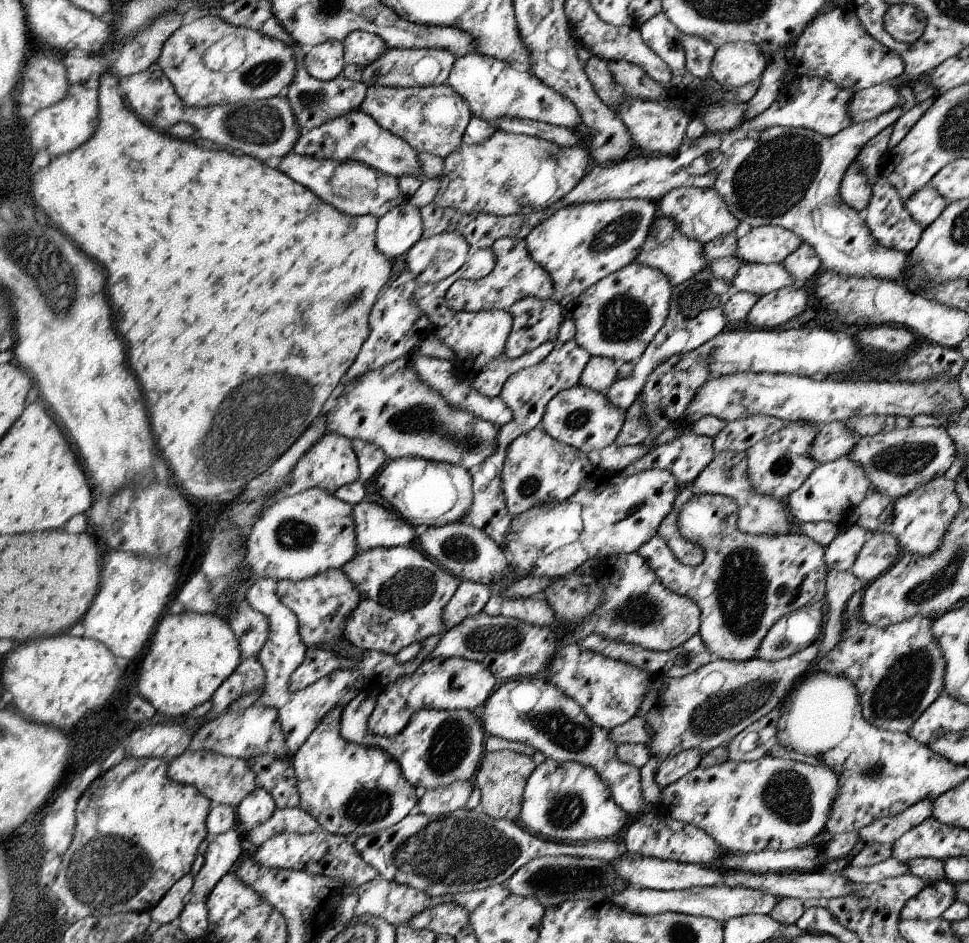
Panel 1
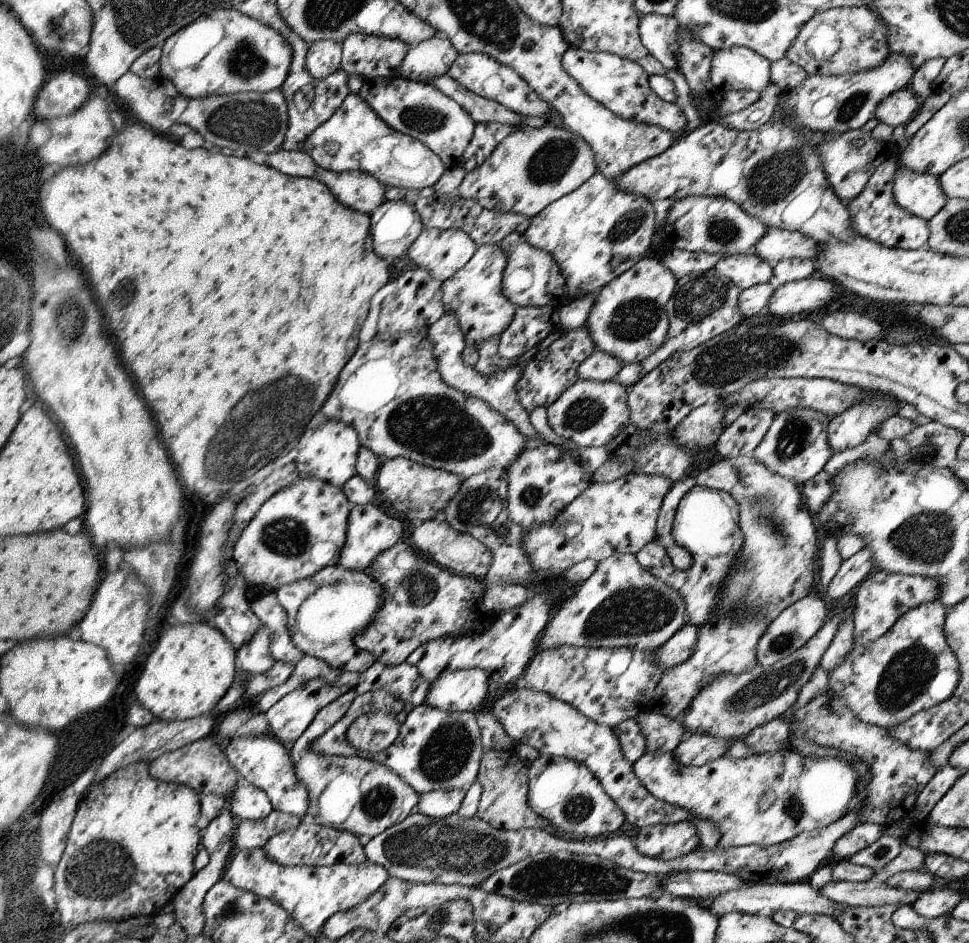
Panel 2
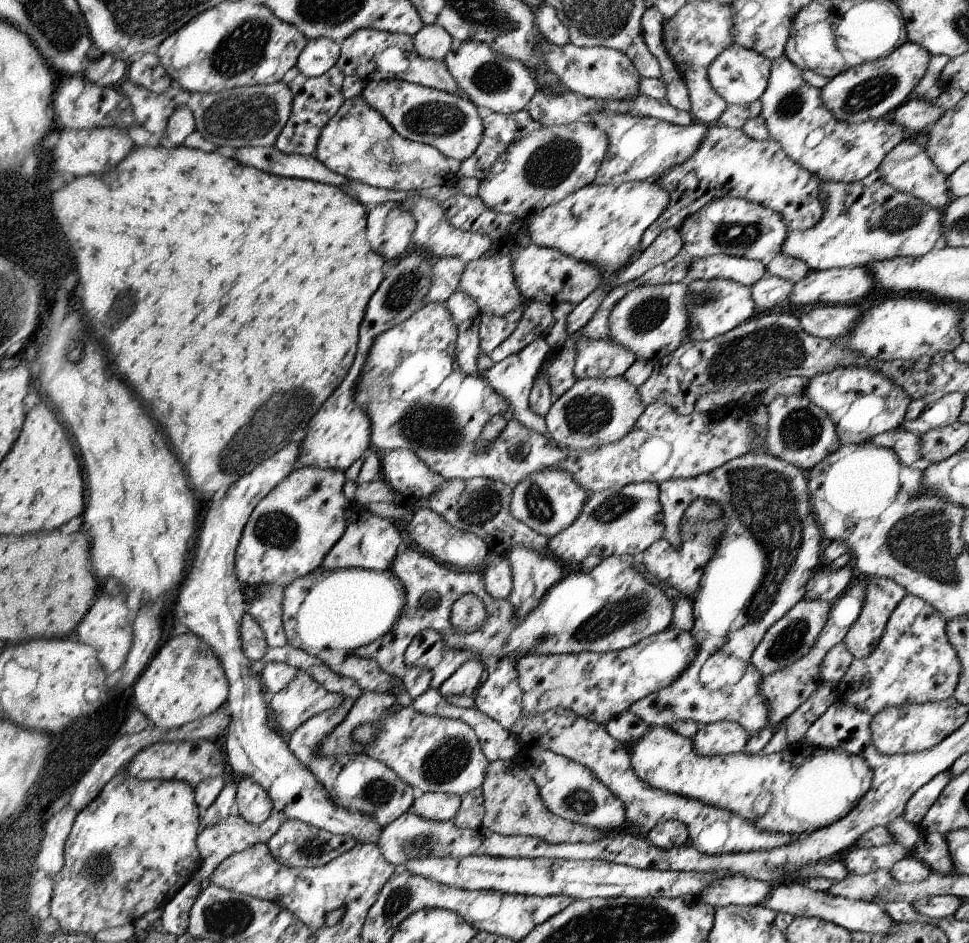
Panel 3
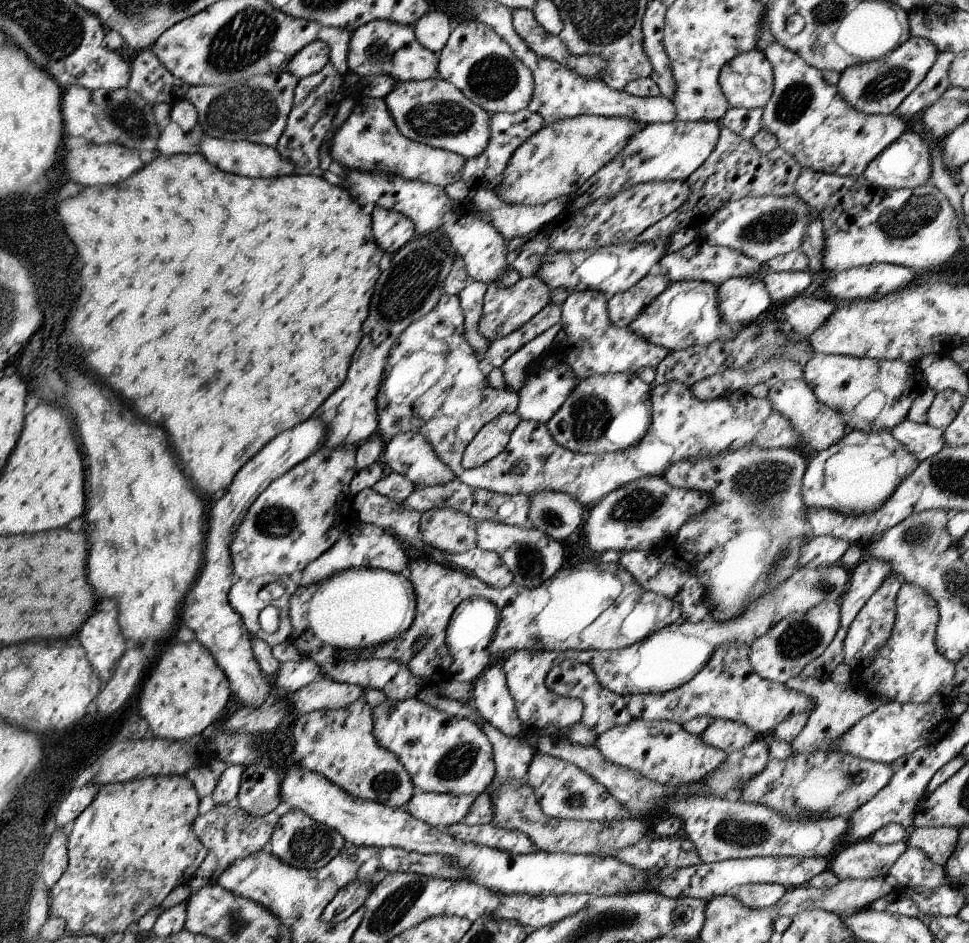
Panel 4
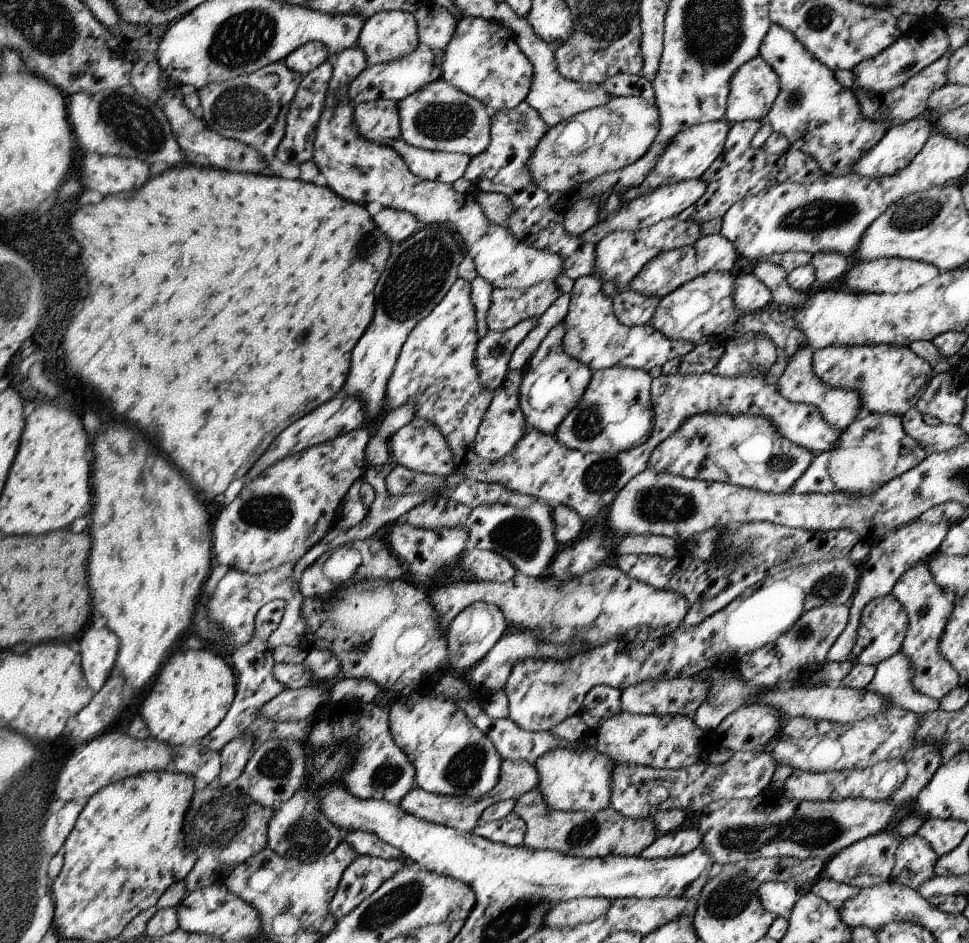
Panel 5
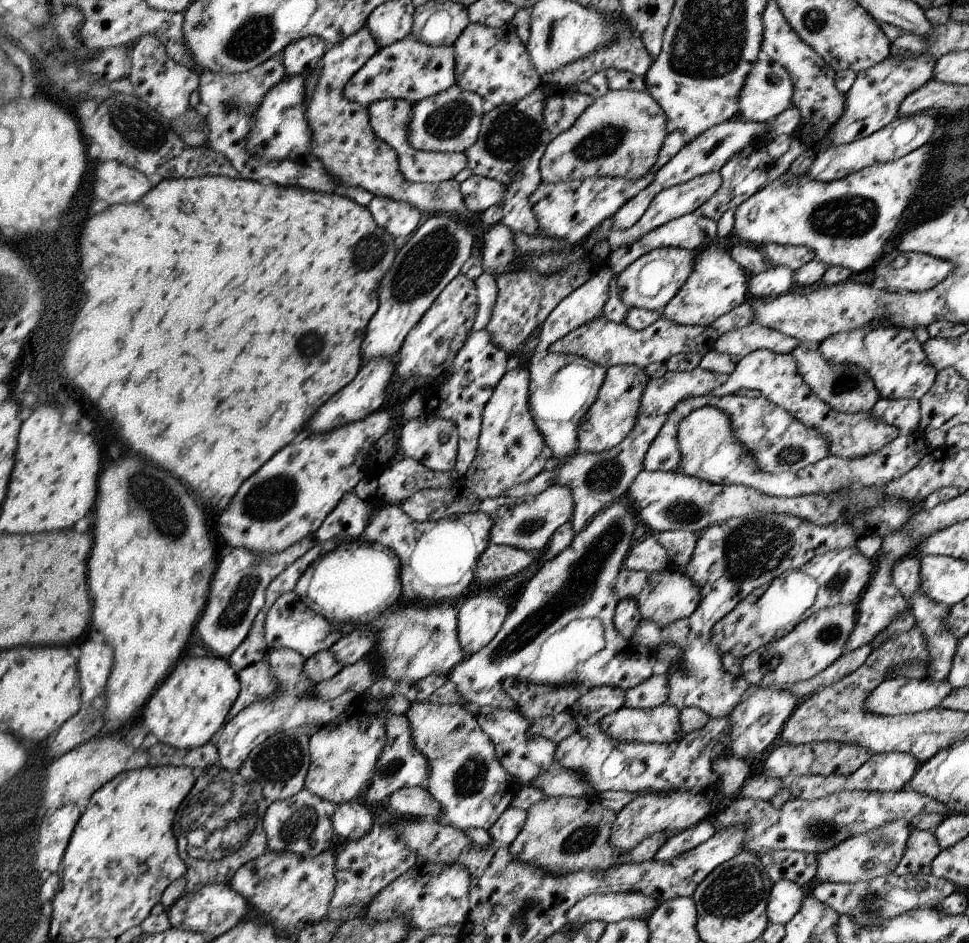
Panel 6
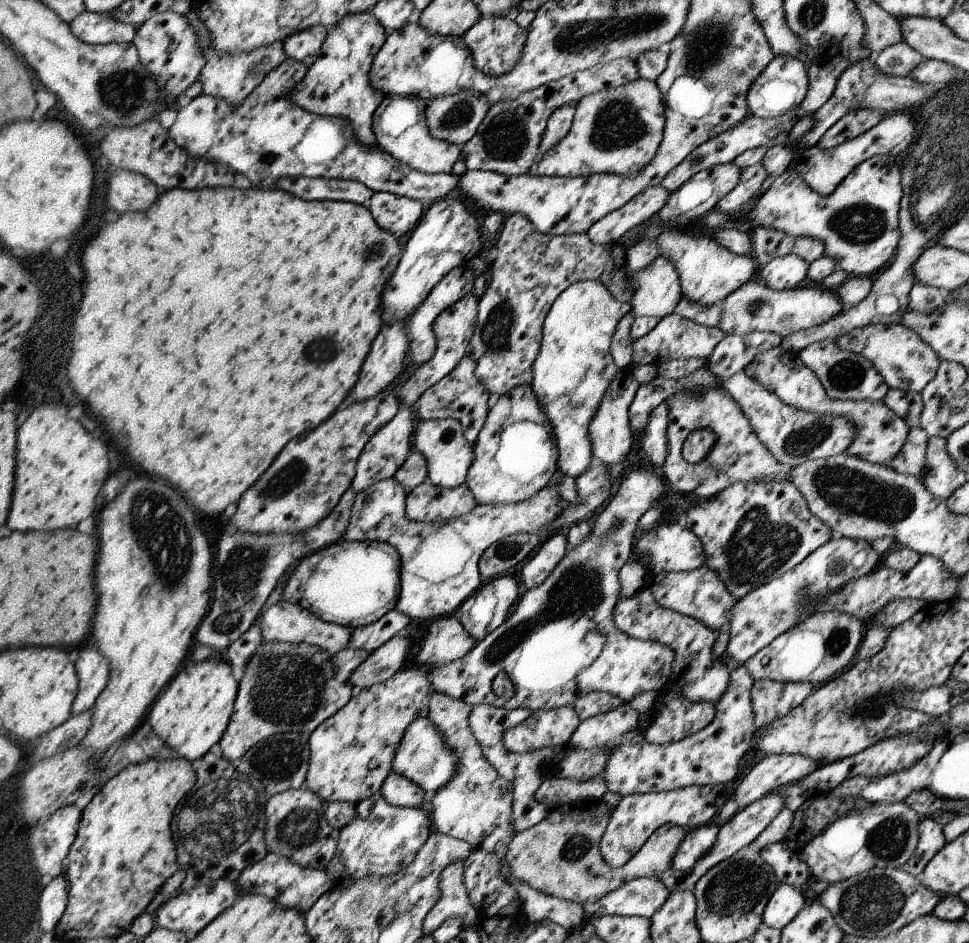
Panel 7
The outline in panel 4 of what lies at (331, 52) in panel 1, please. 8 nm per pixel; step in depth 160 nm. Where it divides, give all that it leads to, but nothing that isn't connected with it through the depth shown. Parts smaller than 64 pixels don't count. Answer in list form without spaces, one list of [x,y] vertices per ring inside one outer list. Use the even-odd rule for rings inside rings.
[[[320,40],[304,46],[300,53],[292,58],[291,63],[286,66],[287,72],[294,74],[298,80],[317,74],[331,61],[330,48],[326,42]]]

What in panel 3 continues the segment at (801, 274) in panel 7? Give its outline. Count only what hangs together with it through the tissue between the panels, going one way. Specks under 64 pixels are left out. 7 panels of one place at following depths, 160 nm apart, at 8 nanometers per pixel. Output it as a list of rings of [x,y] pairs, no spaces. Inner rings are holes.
[[[730,279],[696,280],[692,284],[692,298],[688,298],[688,306],[692,306],[692,314],[696,314],[696,322],[692,322],[692,334],[688,339],[704,341],[722,337],[738,326],[748,322],[757,315],[756,302],[751,288]]]

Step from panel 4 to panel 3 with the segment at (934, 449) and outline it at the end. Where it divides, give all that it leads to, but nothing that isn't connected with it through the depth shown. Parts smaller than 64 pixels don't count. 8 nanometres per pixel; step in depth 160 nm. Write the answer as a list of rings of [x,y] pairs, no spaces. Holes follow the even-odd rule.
[[[901,426],[898,429],[884,432],[872,438],[871,442],[876,446],[892,448],[902,465],[912,467],[921,465],[922,459],[922,438],[924,434],[912,434]]]

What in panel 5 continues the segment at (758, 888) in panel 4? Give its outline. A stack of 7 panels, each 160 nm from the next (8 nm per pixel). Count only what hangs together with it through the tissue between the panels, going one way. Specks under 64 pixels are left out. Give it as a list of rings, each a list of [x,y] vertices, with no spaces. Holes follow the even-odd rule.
[[[779,881],[760,884],[759,896],[762,906],[778,918],[788,918],[800,897],[794,886]]]

